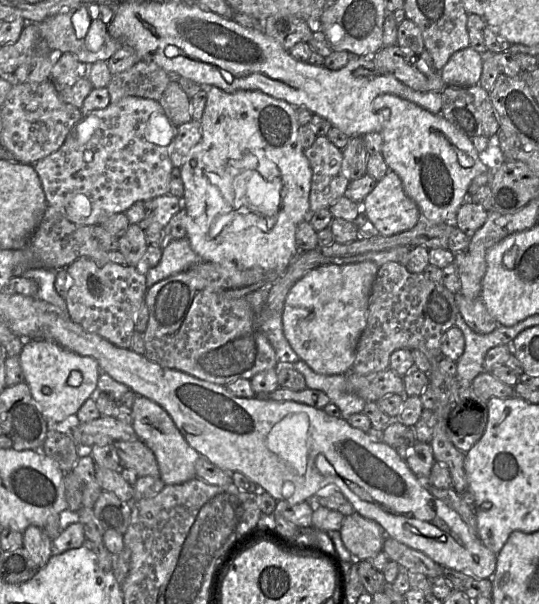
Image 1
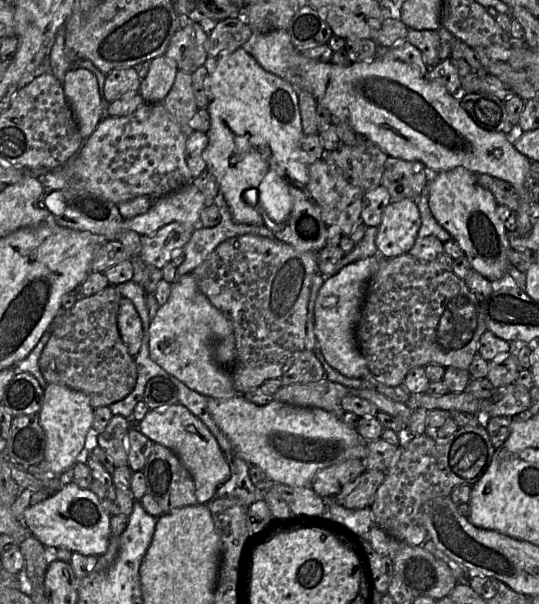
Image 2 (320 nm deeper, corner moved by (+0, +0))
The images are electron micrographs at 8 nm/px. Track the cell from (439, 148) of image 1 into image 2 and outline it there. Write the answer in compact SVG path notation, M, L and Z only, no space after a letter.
M464 167L438 172L432 182L428 181L428 198L433 217L458 243L474 271L491 282L508 273L511 247L507 230L496 214L498 204L493 194L478 183L477 174Z

